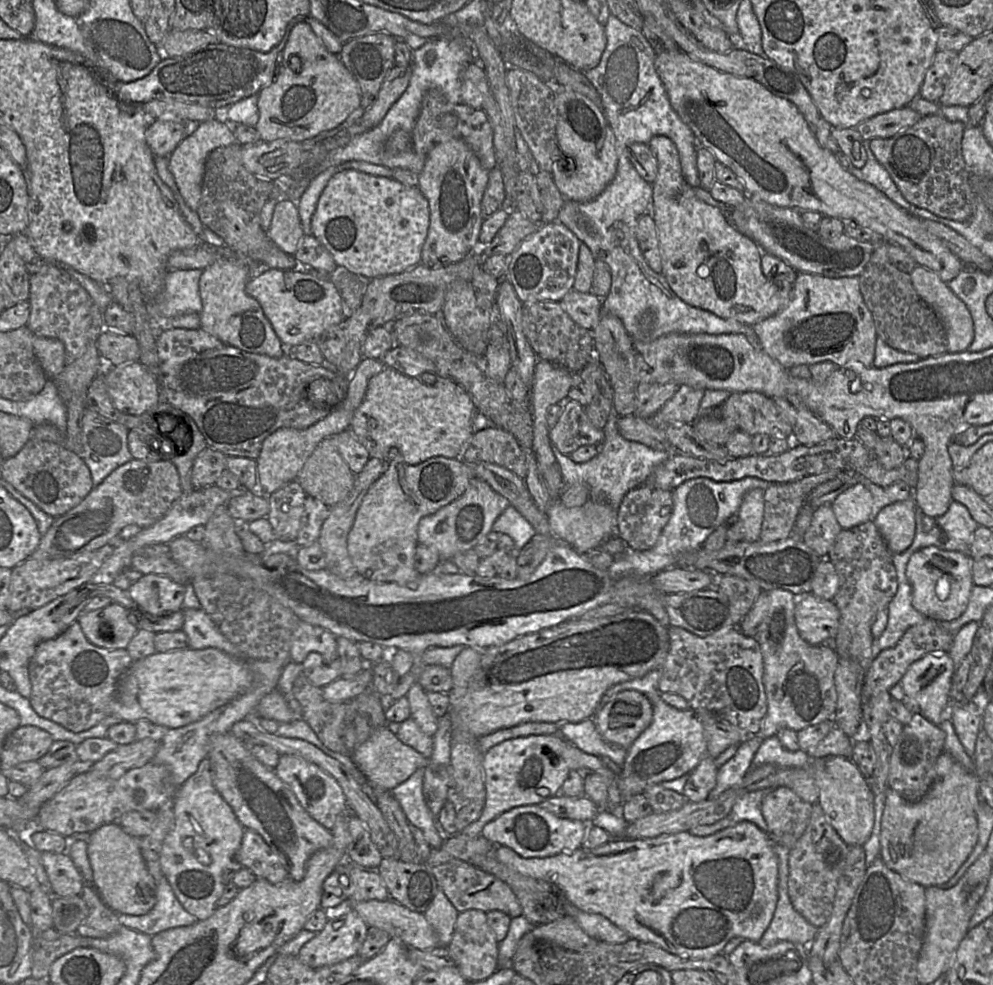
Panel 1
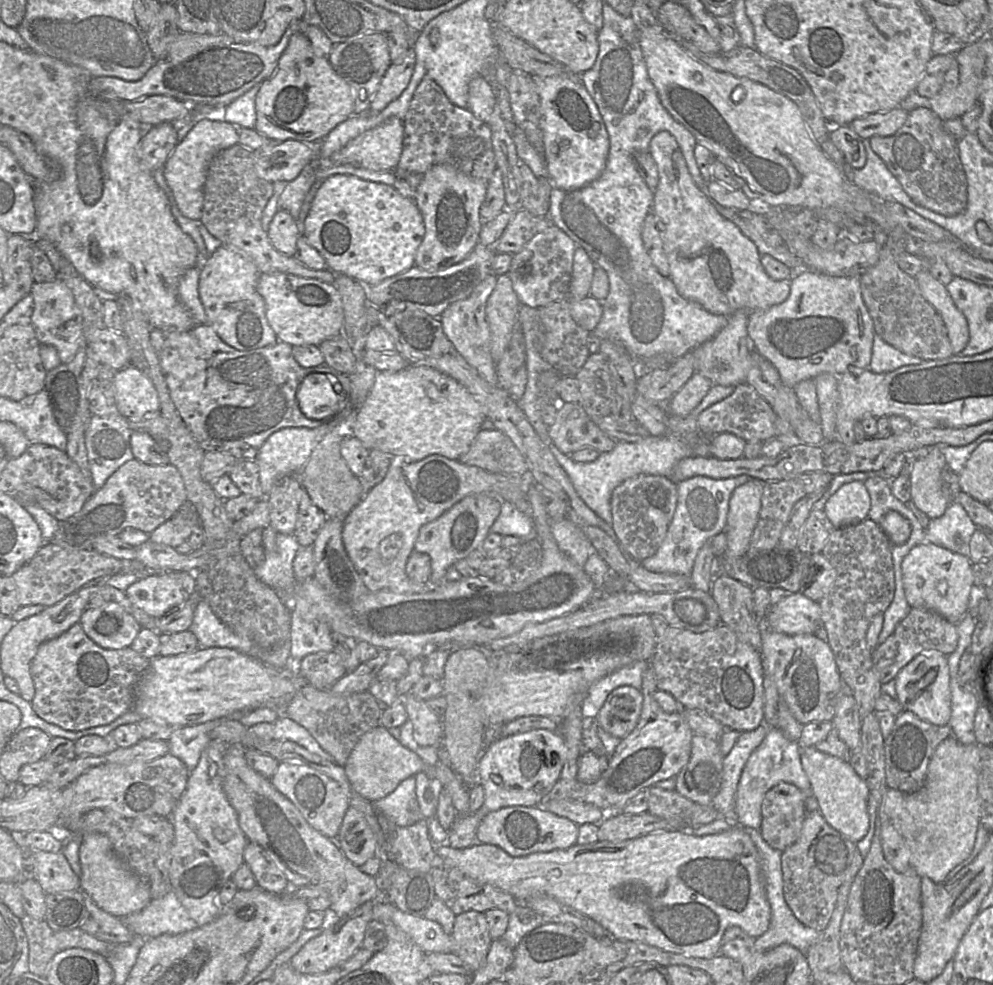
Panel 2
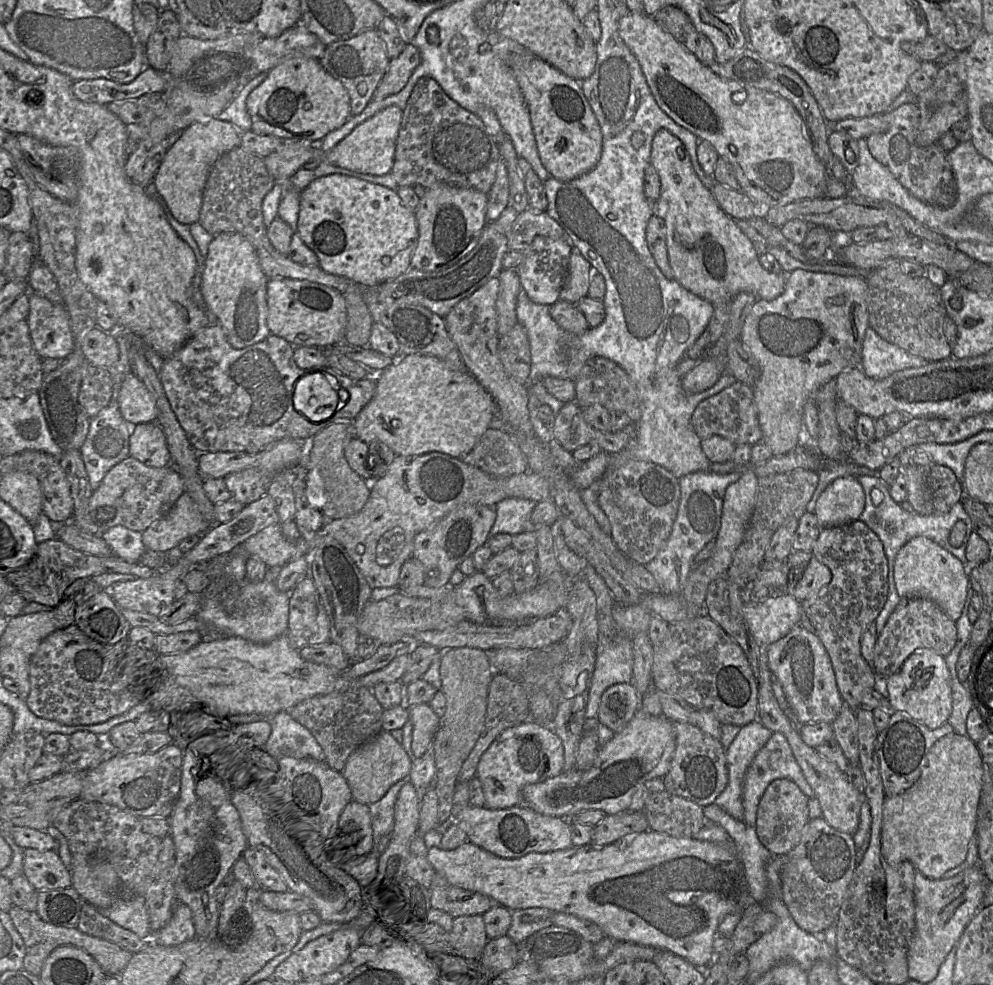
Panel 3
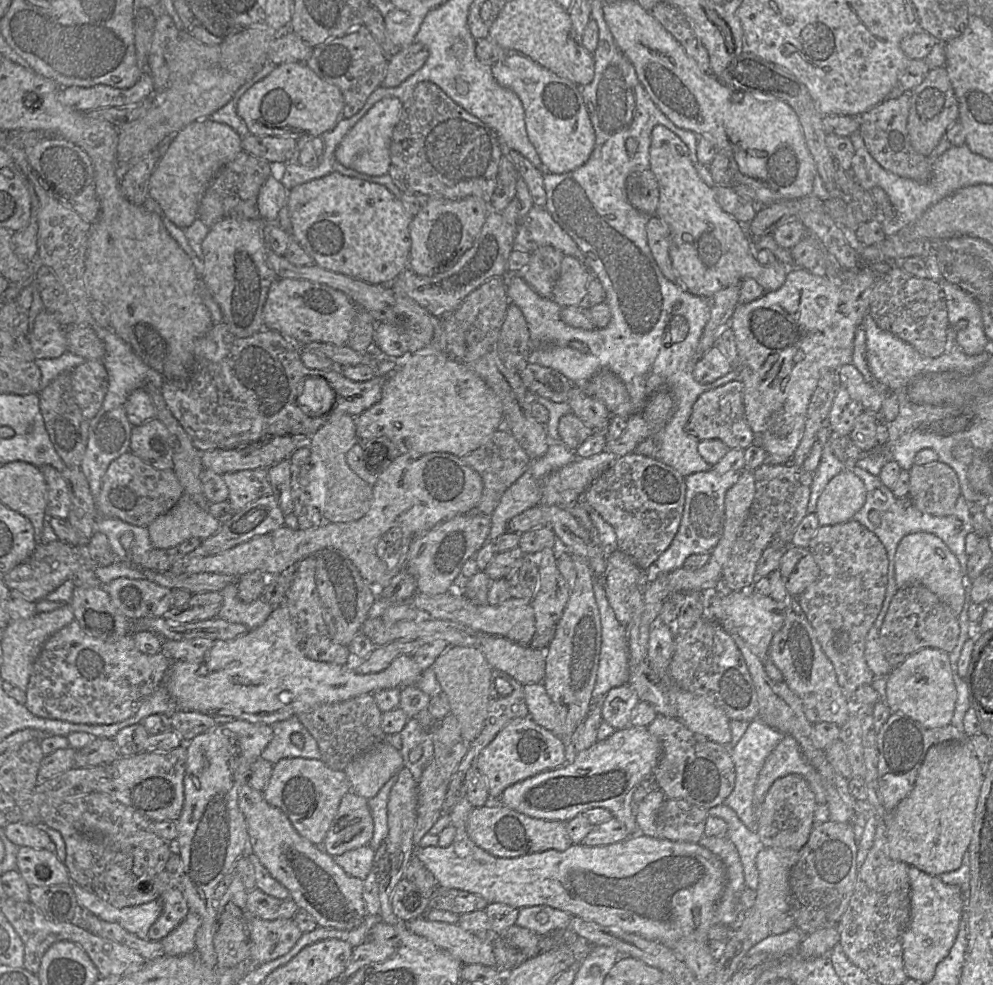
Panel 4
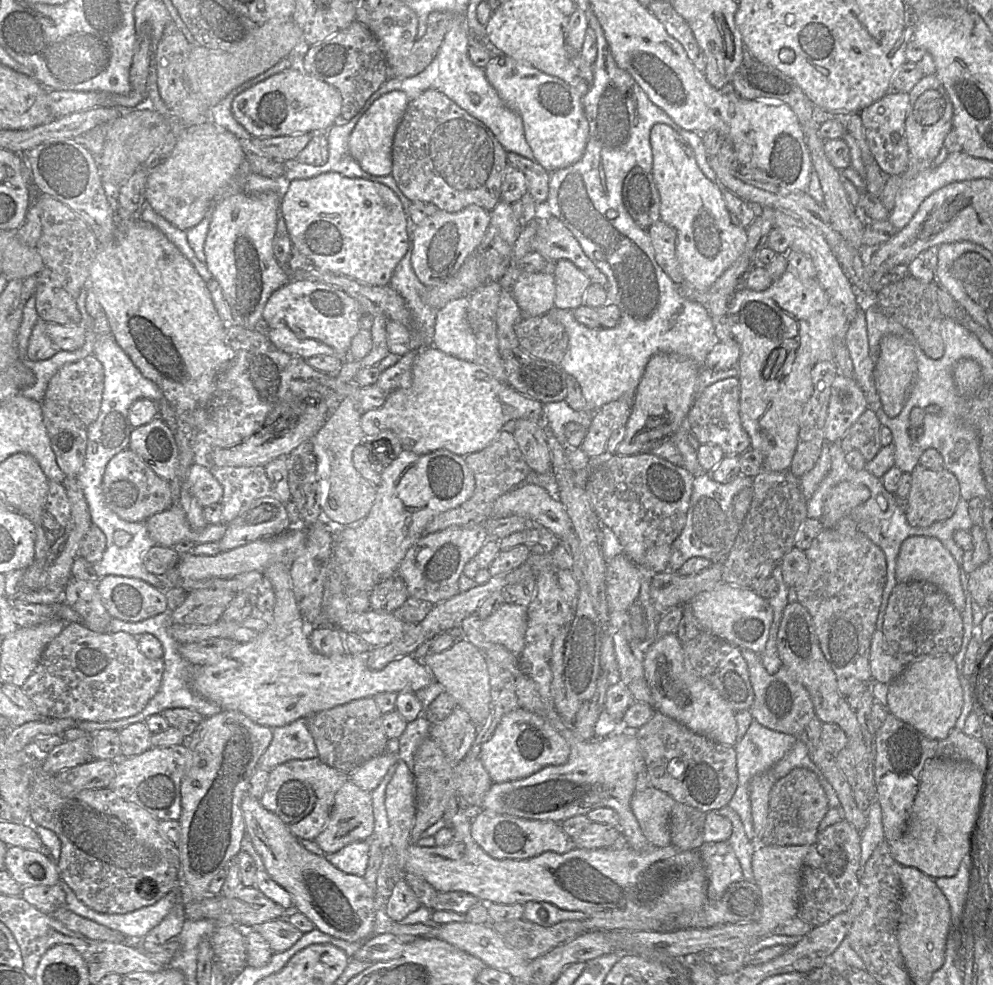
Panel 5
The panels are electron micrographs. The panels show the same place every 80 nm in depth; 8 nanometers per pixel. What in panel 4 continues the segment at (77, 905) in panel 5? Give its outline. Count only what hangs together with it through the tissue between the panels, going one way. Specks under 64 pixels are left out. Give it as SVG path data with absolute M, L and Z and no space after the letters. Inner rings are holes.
M70 883L70 885L79 906L106 922L118 923L141 939L147 938L149 928L162 913L160 898L137 906L116 908L78 884Z

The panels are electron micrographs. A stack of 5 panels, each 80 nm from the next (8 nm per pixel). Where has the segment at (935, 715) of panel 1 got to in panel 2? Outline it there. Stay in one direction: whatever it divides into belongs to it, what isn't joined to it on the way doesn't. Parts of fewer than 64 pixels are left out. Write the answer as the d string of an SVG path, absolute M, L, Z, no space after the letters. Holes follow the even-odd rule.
M941 653L919 654L894 678L897 700L904 710L933 725L947 725L951 716L950 676L947 656Z

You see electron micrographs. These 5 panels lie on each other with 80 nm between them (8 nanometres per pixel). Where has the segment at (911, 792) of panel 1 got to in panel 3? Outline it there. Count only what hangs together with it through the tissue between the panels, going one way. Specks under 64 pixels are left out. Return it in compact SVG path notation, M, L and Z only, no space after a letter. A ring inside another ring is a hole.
M892 711L888 725L878 734L876 740L876 752L885 796L891 797L903 793L912 787L920 777L930 748L940 738L951 733L954 733L953 727L948 722L931 730L905 712Z

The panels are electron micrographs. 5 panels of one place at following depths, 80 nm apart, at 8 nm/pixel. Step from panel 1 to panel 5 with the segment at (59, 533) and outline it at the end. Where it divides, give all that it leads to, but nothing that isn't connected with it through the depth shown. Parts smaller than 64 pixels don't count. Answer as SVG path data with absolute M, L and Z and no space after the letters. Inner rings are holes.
M130 448L124 449L107 463L102 492L108 508L128 522L145 522L150 516L172 505L170 481L157 476Z

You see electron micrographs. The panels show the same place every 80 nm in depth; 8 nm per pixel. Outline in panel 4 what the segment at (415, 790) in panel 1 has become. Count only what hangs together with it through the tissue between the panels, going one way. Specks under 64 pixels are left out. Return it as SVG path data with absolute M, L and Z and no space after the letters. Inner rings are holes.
M393 775L379 790L368 800L368 806L374 822L373 837L369 845L377 850L388 835L387 805L390 791L397 782L398 776Z

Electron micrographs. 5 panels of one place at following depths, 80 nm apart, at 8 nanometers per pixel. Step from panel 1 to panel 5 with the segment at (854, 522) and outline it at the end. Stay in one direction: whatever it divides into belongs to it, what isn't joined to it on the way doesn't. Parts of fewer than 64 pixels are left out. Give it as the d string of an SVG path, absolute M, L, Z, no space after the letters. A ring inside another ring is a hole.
M848 481L834 486L829 492L819 520L824 528L835 527L843 518L850 516L852 510L865 503L870 497L869 489Z

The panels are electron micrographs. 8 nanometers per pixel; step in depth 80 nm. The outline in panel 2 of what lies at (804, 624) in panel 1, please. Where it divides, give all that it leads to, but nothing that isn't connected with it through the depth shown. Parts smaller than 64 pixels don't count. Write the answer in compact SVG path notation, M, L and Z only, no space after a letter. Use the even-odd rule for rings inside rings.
M798 592L772 605L764 621L770 629L778 633L814 634L820 626L820 615L818 602Z

